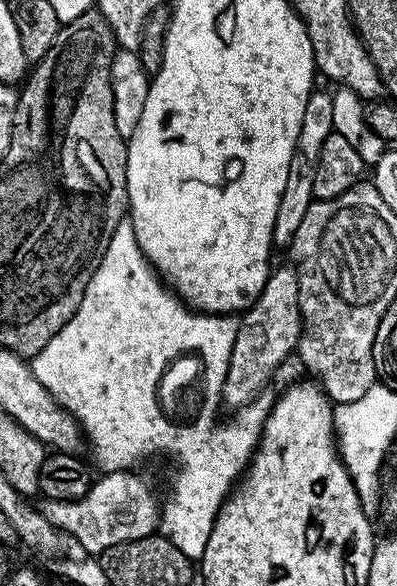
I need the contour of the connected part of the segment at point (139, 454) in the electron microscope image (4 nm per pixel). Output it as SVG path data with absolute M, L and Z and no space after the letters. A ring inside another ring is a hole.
M125 221L118 225L118 229L114 229L114 237L110 237L110 245L106 245L106 253L94 277L90 277L90 285L86 285L78 313L74 313L74 317L70 317L70 321L66 321L66 325L62 325L62 329L54 333L54 337L50 337L50 345L46 345L46 349L42 349L42 353L38 353L30 361L38 381L42 381L42 385L46 385L53 397L79 421L87 446L90 451L92 447L92 455L101 467L101 472L135 468L135 463L140 463L151 455L169 455L176 459L176 476L172 479L168 500L165 498L160 508L158 531L193 561L202 557L220 507L248 470L274 402L271 390L265 389L253 403L235 408L225 423L214 428L216 410L222 403L224 374L230 365L230 353L239 328L240 319L235 314L197 313L175 291L165 286L157 275L156 268L142 253L131 222ZM180 347L200 348L200 351L204 351L205 363L208 363L208 404L204 410L204 416L208 420L194 429L168 427L168 423L160 419L160 411L156 411L156 402L152 400L156 375L160 375L164 359L168 359L172 351L180 351Z

